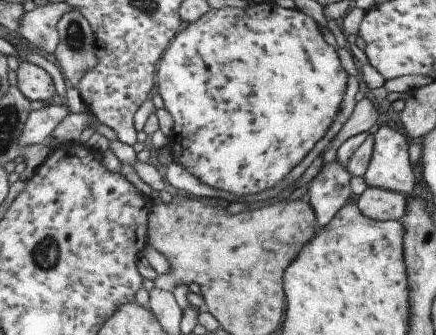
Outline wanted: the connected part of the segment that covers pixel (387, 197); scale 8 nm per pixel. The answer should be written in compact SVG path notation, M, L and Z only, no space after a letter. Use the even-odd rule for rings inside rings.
M367 187L358 197L357 208L367 218L379 221L400 221L407 209L406 197L402 194Z

